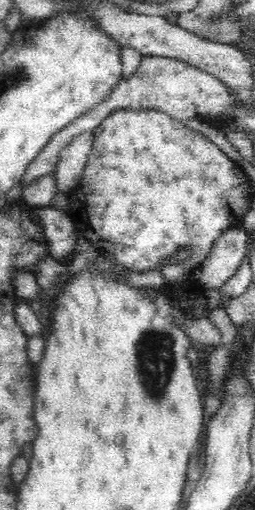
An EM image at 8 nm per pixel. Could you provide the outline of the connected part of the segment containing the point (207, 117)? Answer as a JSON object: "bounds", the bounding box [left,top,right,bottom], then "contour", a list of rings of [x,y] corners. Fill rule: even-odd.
{"bounds":[22,56,237,186],"contour":[[[146,56],[141,60],[140,68],[135,75],[128,80],[121,80],[116,88],[113,88],[109,99],[99,105],[97,109],[89,110],[89,113],[81,119],[77,119],[73,125],[62,129],[53,137],[51,143],[29,165],[22,178],[25,186],[35,182],[39,177],[54,174],[58,167],[60,152],[73,143],[75,137],[81,137],[83,133],[94,133],[95,128],[99,128],[109,115],[113,115],[117,110],[157,110],[160,113],[169,115],[178,121],[198,120],[218,128],[221,123],[233,123],[233,113],[237,109],[236,99],[233,92],[228,89],[228,85],[217,79],[214,75],[191,65],[186,61],[175,58]]]}

